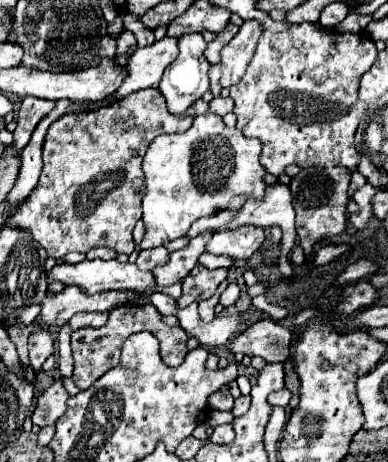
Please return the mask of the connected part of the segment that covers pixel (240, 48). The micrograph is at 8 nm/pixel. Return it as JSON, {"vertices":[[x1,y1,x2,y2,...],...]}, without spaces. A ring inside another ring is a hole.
{"vertices":[[250,20,240,26,240,32,230,40,230,44,222,50,222,78,220,84,224,88,230,88,232,84,238,84,242,78,242,72,246,70,248,62,252,60,254,48,258,44,262,32,262,24]]}

